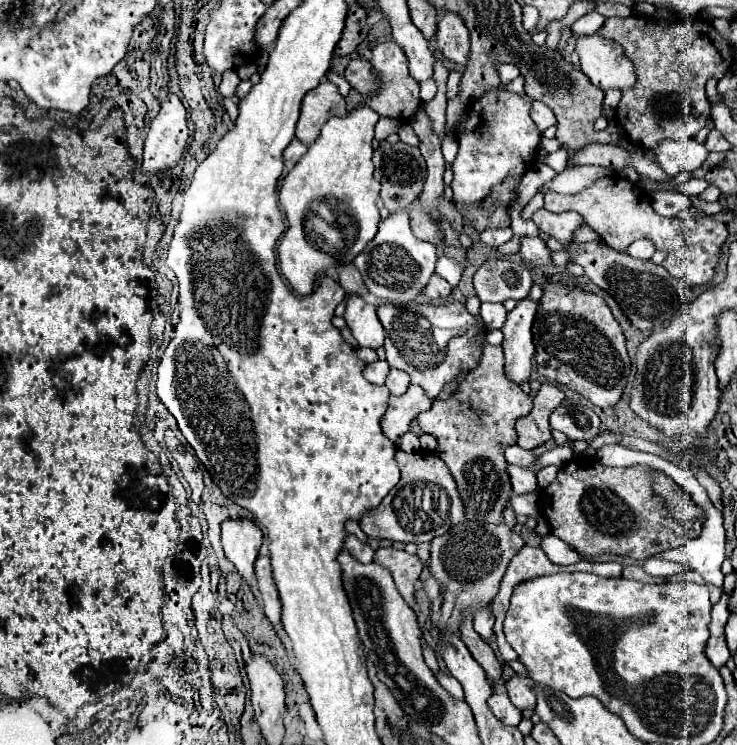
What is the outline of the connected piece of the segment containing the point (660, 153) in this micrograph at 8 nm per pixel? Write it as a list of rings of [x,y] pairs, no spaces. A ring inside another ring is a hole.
[[[664,140],[656,150],[652,150],[660,168],[664,168],[670,176],[678,176],[680,172],[694,172],[704,164],[708,158],[708,150],[704,144],[698,144],[696,140]]]

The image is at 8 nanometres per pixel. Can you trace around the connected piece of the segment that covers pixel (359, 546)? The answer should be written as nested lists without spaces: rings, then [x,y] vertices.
[[[352,538],[352,540],[346,540],[344,548],[361,563],[368,564],[372,562],[374,558],[374,550],[368,546],[368,544],[362,544],[358,538]]]

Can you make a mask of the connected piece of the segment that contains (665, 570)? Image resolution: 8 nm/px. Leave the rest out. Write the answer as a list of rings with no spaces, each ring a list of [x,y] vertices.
[[[650,558],[642,564],[642,570],[650,576],[670,576],[670,574],[676,574],[676,572],[682,572],[686,570],[682,564],[674,564],[674,562],[664,562],[664,560],[656,560],[656,558]]]

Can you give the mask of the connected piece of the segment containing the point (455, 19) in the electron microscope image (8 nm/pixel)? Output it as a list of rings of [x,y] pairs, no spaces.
[[[446,12],[442,16],[442,20],[438,22],[436,42],[438,42],[438,48],[444,54],[444,58],[454,60],[462,66],[466,64],[468,46],[470,46],[470,32],[458,14]]]

